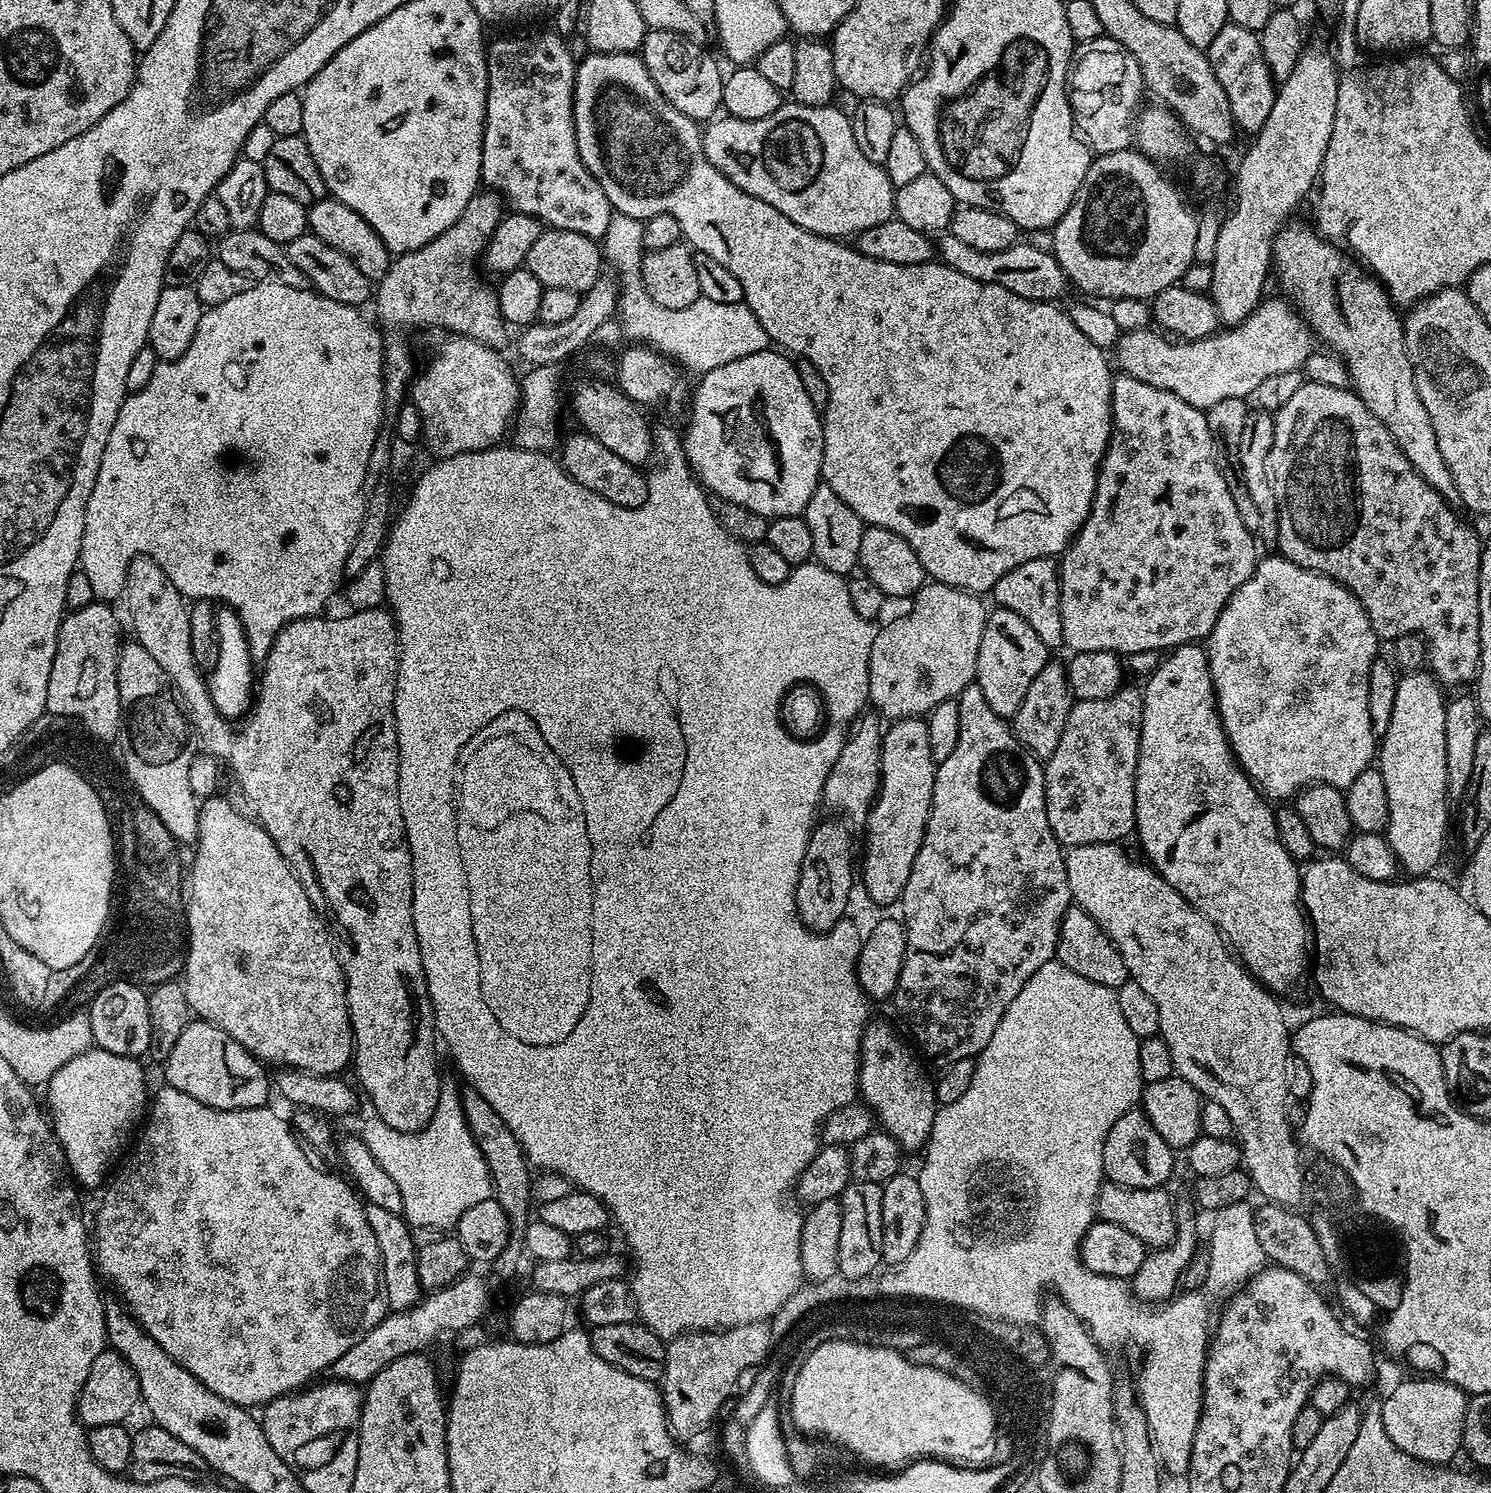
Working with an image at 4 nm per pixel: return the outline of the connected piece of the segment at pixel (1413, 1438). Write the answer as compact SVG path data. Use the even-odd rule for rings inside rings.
M1416 1378L1420 1380L1404 1380L1379 1405L1382 1414L1382 1426L1386 1426L1386 1434L1390 1442L1407 1456L1413 1456L1421 1464L1429 1466L1448 1466L1456 1455L1461 1455L1464 1447L1464 1423L1469 1397L1461 1388L1445 1380L1435 1378Z

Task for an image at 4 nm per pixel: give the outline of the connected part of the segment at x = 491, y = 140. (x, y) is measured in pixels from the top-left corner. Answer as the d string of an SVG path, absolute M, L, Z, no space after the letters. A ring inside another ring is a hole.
M554 30L540 32L537 36L508 36L505 40L496 40L487 45L488 49L488 93L486 94L486 122L484 123L484 137L482 138L482 170L480 178L485 189L491 190L502 197L503 203L513 212L530 214L540 219L540 223L548 228L558 230L574 230L574 234L586 234L594 241L599 241L610 226L614 209L612 203L606 198L602 186L596 180L590 170L582 162L578 154L578 142L574 130L574 110L572 99L574 98L574 82L576 81L577 57L572 57L568 49L569 41L560 36Z

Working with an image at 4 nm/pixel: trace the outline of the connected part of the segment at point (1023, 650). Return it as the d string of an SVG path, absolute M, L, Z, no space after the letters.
M993 607L988 613L988 621L982 630L982 642L978 650L975 683L986 694L986 702L990 702L990 710L1005 718L1012 718L1022 706L1023 698L1038 672L1050 660L1050 650L1034 634L1034 630L1026 623L1026 618L1014 614L1014 610Z

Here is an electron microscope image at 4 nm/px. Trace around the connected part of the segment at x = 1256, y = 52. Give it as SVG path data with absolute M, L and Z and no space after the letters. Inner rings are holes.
M1231 22L1224 25L1206 50L1206 58L1211 62L1215 77L1226 91L1230 101L1231 116L1237 127L1247 135L1253 136L1265 125L1266 117L1274 106L1277 83L1262 58L1260 38L1257 33L1246 30Z

